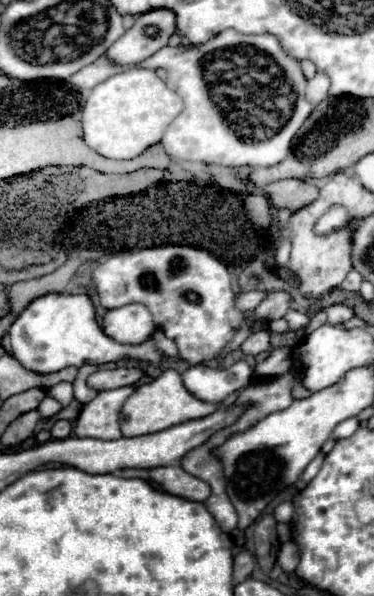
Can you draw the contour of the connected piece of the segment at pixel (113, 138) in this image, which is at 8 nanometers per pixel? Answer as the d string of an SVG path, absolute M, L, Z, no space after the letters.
M133 68L97 84L83 108L83 140L105 158L127 160L157 144L173 118L183 110L181 98L149 68Z

